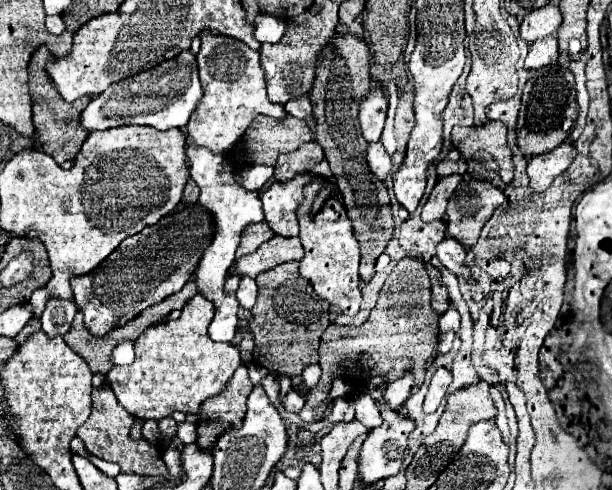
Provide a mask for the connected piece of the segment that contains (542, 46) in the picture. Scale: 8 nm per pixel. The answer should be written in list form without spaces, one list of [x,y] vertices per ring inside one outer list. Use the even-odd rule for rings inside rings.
[[[548,36],[544,40],[536,40],[530,44],[526,68],[528,70],[544,68],[556,60],[558,60],[558,40],[556,40],[556,36]]]

